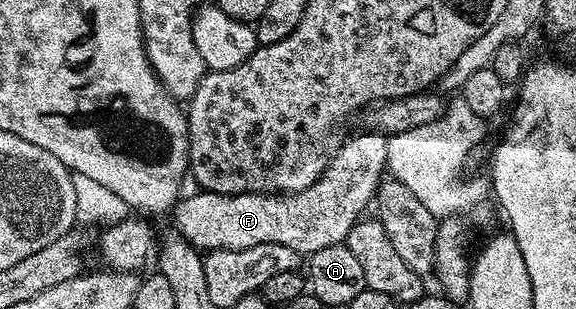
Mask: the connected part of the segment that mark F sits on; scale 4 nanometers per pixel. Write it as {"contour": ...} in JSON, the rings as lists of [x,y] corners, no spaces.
{"contour":[[[372,133],[373,135],[355,135],[351,139],[346,138],[341,146],[337,148],[335,154],[332,156],[328,169],[316,179],[307,189],[302,191],[295,191],[292,193],[278,193],[276,195],[260,195],[259,193],[241,193],[239,195],[224,195],[223,193],[215,193],[214,191],[206,191],[204,189],[198,190],[198,195],[186,194],[184,198],[178,202],[177,206],[171,212],[171,219],[177,222],[176,230],[182,235],[188,243],[192,243],[194,247],[200,249],[202,252],[208,253],[210,251],[238,251],[239,249],[251,249],[255,245],[287,245],[287,249],[295,249],[303,257],[308,257],[319,249],[327,249],[327,245],[339,245],[345,243],[349,238],[351,229],[359,222],[361,222],[365,211],[374,202],[378,187],[383,182],[383,176],[386,174],[389,166],[389,139],[384,134]]]}

